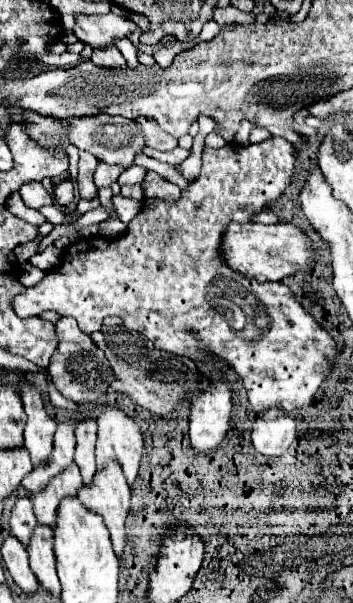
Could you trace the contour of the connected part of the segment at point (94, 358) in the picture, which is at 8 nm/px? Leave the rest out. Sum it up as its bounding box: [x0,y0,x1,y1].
[47,318,113,402]

